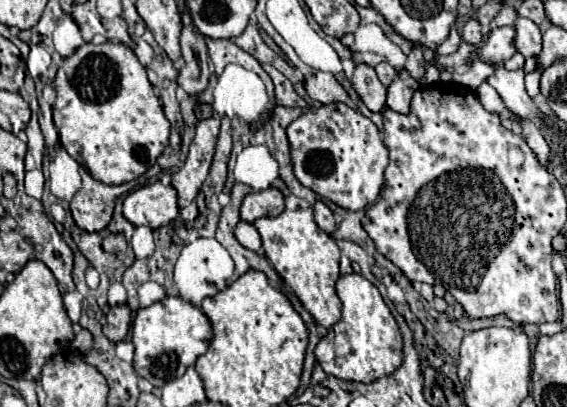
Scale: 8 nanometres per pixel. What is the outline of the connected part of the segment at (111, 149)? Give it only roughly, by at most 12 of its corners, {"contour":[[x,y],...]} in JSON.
{"contour":[[84,43],[54,79],[62,147],[106,185],[170,123],[132,49]]}

